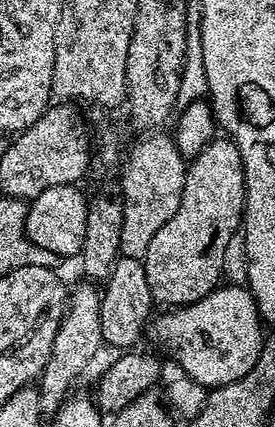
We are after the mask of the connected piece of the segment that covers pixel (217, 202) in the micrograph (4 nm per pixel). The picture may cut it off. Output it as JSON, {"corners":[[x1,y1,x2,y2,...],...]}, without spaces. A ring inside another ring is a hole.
{"corners":[[220,136,205,146,204,150,191,159,185,176,184,192,181,193,180,207,176,215,160,228,145,253,145,276,149,291,157,305,166,304,168,308,181,308,200,301,204,296,218,288,226,252,238,228,241,227,246,203,246,174,243,172,243,158,239,149,229,138]]}

